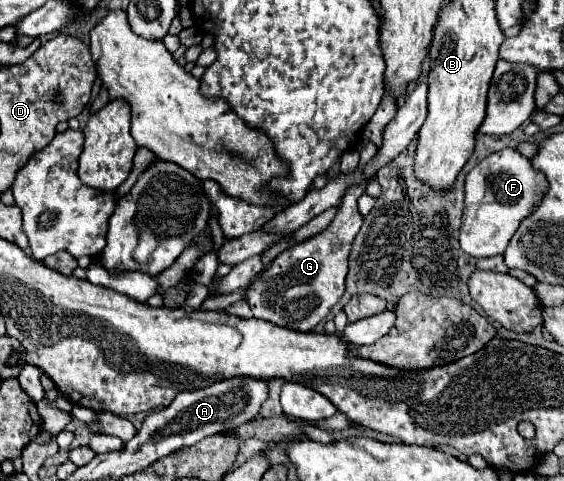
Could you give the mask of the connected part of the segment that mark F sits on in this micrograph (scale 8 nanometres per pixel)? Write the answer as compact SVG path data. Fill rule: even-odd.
M502 149L478 163L466 175L466 201L460 225L460 247L466 255L482 259L504 255L510 237L518 229L522 217L530 215L530 209L540 201L546 191L546 179L534 171L530 161L516 149Z

